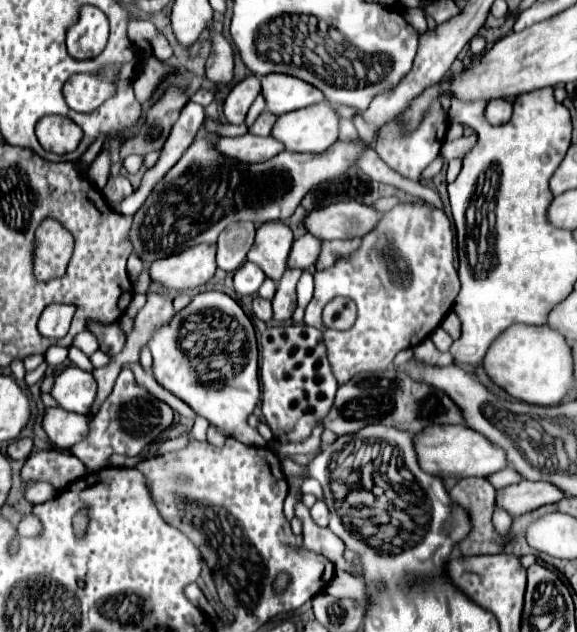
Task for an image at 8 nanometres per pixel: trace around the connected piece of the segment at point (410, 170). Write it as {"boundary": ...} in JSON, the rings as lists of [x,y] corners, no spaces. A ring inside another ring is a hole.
{"boundary":[[[435,101],[433,109],[427,113],[427,117],[421,121],[421,125],[415,131],[411,131],[409,135],[403,137],[401,127],[397,124],[382,128],[377,139],[377,155],[399,175],[403,175],[411,181],[419,181],[423,169],[439,155],[439,149],[443,145],[443,137],[445,137],[445,131],[447,131],[445,121],[447,121],[447,117],[443,113],[443,107],[441,107],[439,101]]]}

